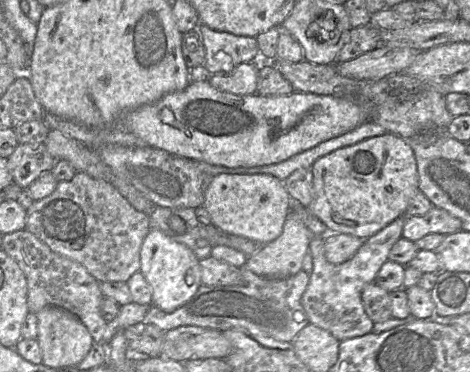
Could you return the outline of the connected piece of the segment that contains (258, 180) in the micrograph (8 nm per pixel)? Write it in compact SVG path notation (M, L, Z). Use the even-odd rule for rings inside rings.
M220 174L211 179L202 207L209 213L212 224L221 230L267 244L281 235L286 218L291 211L291 200L284 181L271 175Z

